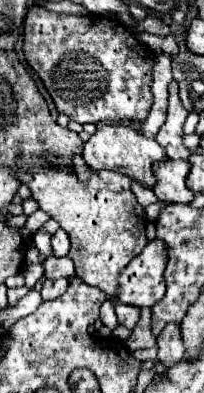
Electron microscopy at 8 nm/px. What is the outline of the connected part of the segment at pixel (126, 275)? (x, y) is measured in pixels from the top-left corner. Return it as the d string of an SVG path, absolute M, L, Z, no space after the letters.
M154 238L146 248L122 270L118 282L120 292L114 302L130 306L154 306L166 294L164 286L164 268L168 262L166 244L160 238Z

